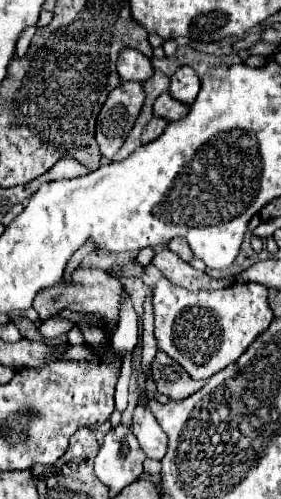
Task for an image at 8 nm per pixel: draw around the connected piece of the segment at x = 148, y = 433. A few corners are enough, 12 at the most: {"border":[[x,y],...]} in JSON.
{"border":[[137,405],[131,433],[149,459],[163,459],[167,433]]}

